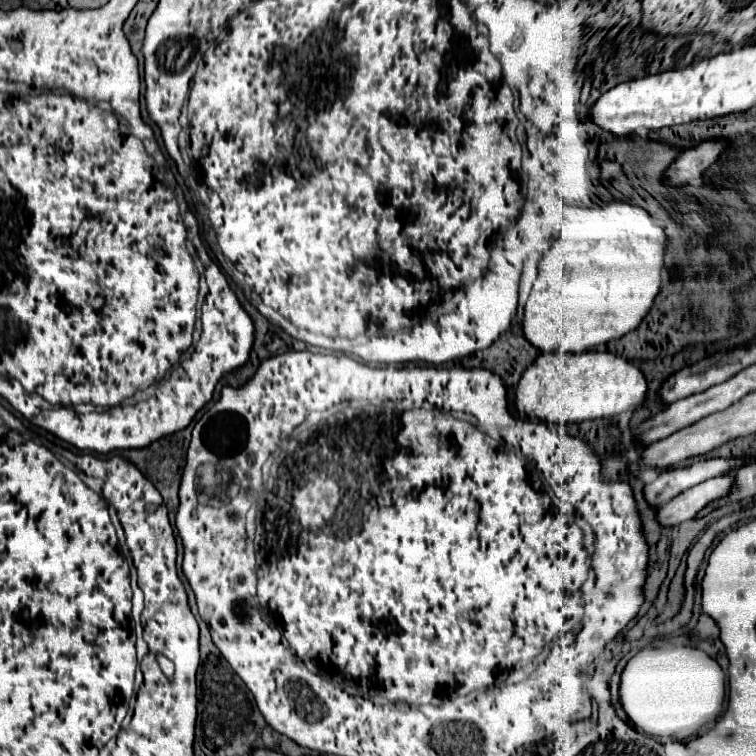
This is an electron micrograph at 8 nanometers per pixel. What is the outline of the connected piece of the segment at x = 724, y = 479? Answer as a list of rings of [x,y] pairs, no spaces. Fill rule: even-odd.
[[[734,472],[718,478],[710,478],[702,484],[696,484],[676,498],[672,498],[668,504],[664,504],[658,510],[658,520],[662,526],[680,526],[686,520],[692,520],[702,512],[706,506],[710,506],[716,500],[726,498],[732,492],[734,484]]]

